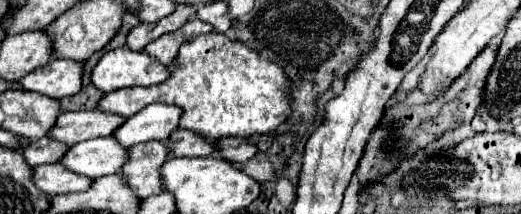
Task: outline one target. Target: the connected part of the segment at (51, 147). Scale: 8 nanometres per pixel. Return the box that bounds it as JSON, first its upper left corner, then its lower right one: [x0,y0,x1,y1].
[24,138,68,166]

